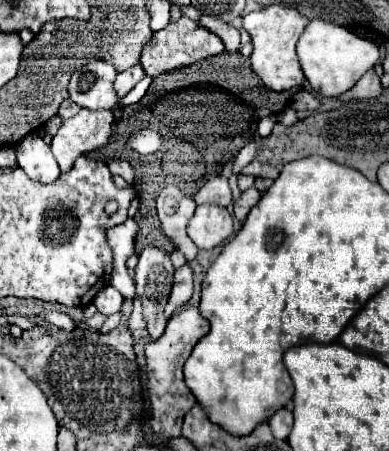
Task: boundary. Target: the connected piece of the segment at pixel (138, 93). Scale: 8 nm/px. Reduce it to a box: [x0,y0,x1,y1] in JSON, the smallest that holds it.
[122,76,152,108]

